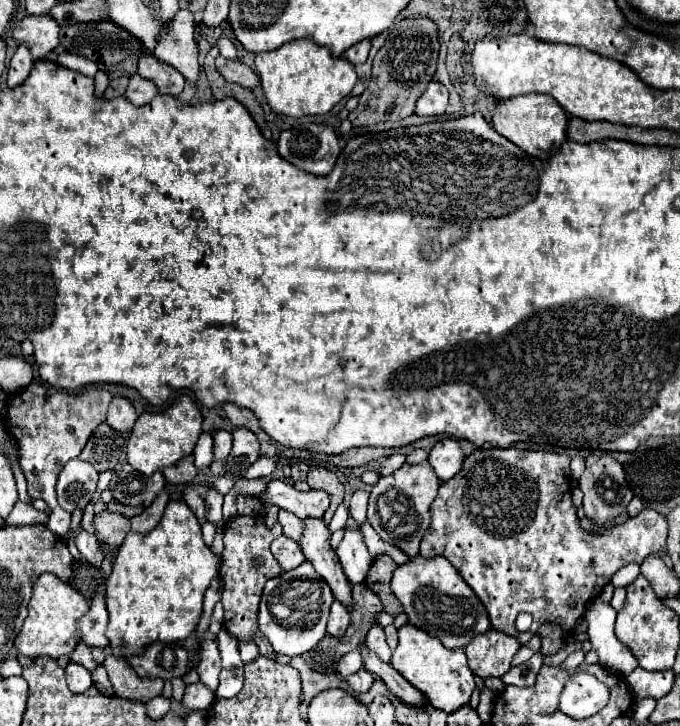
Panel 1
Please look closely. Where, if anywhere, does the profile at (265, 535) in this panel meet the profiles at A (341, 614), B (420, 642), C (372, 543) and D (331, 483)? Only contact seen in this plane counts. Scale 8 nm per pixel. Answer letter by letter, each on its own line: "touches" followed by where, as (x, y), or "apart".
A: apart
B: apart
C: apart
D: apart

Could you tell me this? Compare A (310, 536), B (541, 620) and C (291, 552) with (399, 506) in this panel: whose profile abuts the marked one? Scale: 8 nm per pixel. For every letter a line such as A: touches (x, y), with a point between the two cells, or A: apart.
A: apart
B: touches (430, 518)
C: apart

